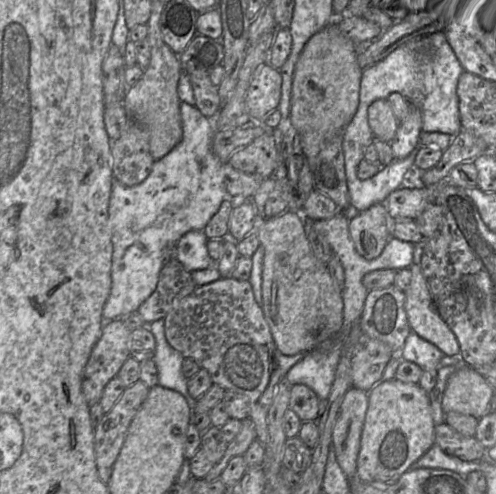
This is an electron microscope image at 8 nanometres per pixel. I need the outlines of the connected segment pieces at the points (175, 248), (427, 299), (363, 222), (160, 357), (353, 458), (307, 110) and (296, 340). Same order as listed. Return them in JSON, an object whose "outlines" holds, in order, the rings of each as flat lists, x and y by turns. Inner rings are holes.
{"outlines":[[[180,103,183,136,180,143,168,154,155,161,149,175,132,187,113,181,108,220,112,240,111,289,102,311,104,323,121,315,137,311,154,292,159,273,168,259,174,257,191,273,197,286,208,284,221,276,216,262,209,256,207,236,203,229,218,211,221,203,229,199,224,184,223,162,212,151,212,139,216,131,214,121,204,116,195,105]],[[413,263,410,268,412,277,409,286,405,291,405,310,411,329,423,339,437,346,445,355,454,356,459,354,460,347,457,338,439,315,420,265]],[[385,201,350,218,348,228,356,251,365,259,377,258,390,238,390,216]],[[164,319,147,324,155,338,155,353,152,358,158,370,158,384,182,394,191,409,195,408,195,399,188,392,188,379,182,373,184,356,167,342,164,331]],[[351,387,343,398,333,428,332,444,336,459,347,478,356,476,367,408,368,392]],[[338,24,326,26,305,44,294,70,291,110,287,118,300,134,303,153,312,173,322,143,328,136,344,134,356,113,362,73,356,43,341,31]],[[288,209,269,219,259,218,257,213,255,231,260,244,264,247,261,308,275,346,284,355,312,351,321,342,335,337,342,330,342,290,331,277,328,266,314,256,305,230,305,217,299,211]]]}

